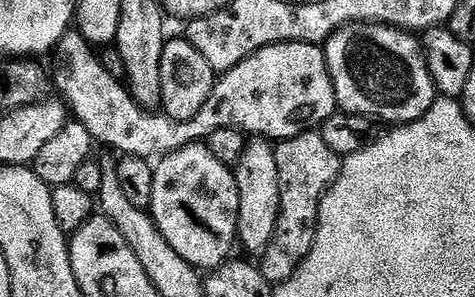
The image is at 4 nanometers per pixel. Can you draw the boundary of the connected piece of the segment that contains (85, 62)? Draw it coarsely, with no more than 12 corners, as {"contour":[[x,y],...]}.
{"contour":[[75,29],[54,87],[121,156],[156,161],[223,127],[273,141],[338,111],[325,52],[276,43],[223,72],[186,123],[132,100]]}

